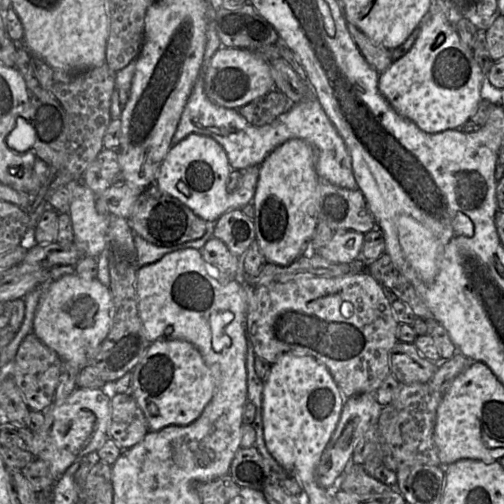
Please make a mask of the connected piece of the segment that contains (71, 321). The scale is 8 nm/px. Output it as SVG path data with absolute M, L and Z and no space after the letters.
M77 273L66 274L51 282L40 299L33 321L33 333L62 361L69 361L78 368L90 365L100 345L107 337L113 322L113 298L109 287L97 278L85 279Z

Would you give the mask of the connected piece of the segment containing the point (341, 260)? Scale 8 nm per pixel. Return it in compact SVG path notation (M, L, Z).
M353 230L334 231L330 242L315 253L336 264L351 264L361 257L364 234Z

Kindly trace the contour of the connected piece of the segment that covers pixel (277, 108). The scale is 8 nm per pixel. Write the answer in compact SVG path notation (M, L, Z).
M273 89L249 104L238 109L239 113L254 126L264 126L288 112L293 102L280 90Z

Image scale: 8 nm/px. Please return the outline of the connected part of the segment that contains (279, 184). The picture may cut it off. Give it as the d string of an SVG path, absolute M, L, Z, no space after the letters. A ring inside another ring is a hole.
M293 138L272 151L259 165L259 179L252 204L256 241L268 263L289 266L303 255L312 252L311 240L319 221L320 178L315 169L316 153L307 141Z

